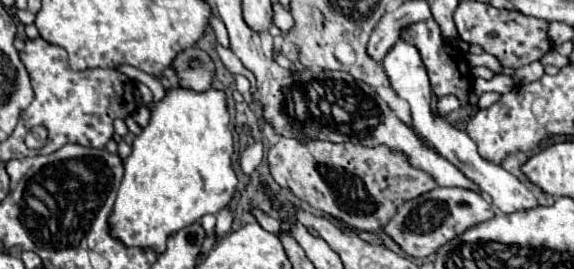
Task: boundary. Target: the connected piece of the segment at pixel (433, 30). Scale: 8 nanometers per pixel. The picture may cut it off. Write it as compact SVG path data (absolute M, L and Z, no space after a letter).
M429 19L429 21L421 21L421 23L413 23L411 27L405 27L403 33L401 33L401 39L407 39L411 45L415 45L421 53L421 59L427 67L427 73L429 73L429 79L431 79L431 89L437 97L443 97L443 95L455 95L461 105L467 105L469 103L469 95L473 91L473 73L467 65L467 59L465 55L453 47L451 43L447 43L439 31L439 25Z

